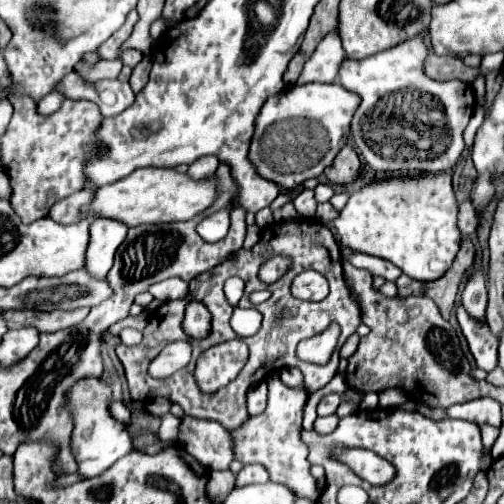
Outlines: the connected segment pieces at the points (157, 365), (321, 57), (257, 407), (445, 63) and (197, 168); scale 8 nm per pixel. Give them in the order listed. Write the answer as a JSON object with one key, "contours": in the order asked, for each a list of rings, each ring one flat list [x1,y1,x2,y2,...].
{"contours":[[[174,341,174,343,166,345,160,351,160,355,152,361,150,375,152,377,168,377,168,375,176,373,178,369,186,367,190,363,190,355,192,355,190,341]],[[330,33,322,43,314,49,312,57,304,63,304,69,298,77,298,85,302,83,332,83,338,75,338,65,346,59,342,49,342,41,338,33]],[[260,381,258,385,248,389,246,403,248,403,248,413,252,415,260,413,266,407,266,381]],[[430,53,426,57,426,65,424,65,424,73,436,81,448,81,448,79,460,79,466,83,472,83,480,69,472,69,466,67,462,63,462,59,458,57,438,57,434,53]],[[200,157,196,163,192,163,188,167,186,175,190,175,190,179,196,179,196,181,200,179,202,181,202,179,214,175,216,167,218,167,218,159,216,157]]]}

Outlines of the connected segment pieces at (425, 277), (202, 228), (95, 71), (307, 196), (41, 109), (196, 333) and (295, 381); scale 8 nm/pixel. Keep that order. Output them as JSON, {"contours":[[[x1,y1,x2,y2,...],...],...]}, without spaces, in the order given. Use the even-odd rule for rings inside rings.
{"contours":[[[420,173,384,177,352,193,340,217,326,223,340,247,352,247,392,261,416,281,434,281,446,273,460,249,462,235,456,227,458,203,450,173]],[[226,207,204,217,202,223,196,227,196,231,204,241,220,241,228,233,228,227,230,227,230,209]],[[114,59,114,61,98,61,96,65,92,67,84,67,82,63,76,65,76,71,80,73,80,77,88,79,88,81,100,81,100,79,114,79,118,77,122,69,122,61,120,59]],[[304,189,304,191,294,199,294,209,296,209,298,215,302,215,302,217,314,217,314,213,316,213,314,193,312,193,310,189]],[[52,92,49,95,45,96,43,99,41,99,37,103,38,112,42,115,49,115,49,114,53,113,53,112,51,112,51,111,53,111,53,109,55,111,59,108,59,106,57,107,57,104,59,104,58,103,59,98,60,98,60,102,61,103,63,102,62,97,64,97,64,96,58,92],[51,100,52,100,52,102,51,102]],[[190,301,182,323,188,337,208,337,210,335,210,311,196,301]],[[286,367,282,369,280,373,280,379,284,385,290,385,290,387,302,387,304,389,304,379,302,379,302,373,294,367]]]}

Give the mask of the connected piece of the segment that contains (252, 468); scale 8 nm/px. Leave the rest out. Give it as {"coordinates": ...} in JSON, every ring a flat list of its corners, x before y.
{"coordinates":[[244,465,242,471,236,475,236,487,252,485,252,483,266,483,266,481,268,481,266,469,262,469,260,465]]}

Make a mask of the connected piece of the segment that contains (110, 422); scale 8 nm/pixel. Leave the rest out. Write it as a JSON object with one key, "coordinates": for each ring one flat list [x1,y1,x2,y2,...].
{"coordinates":[[84,377,66,391,66,407,70,409,72,423,74,423,72,437,70,437,70,449,78,465,76,473,82,479,92,479,92,477,102,475,120,457,132,451,132,439,130,439,126,425,116,421,108,411,111,400,112,390,102,377]]}

